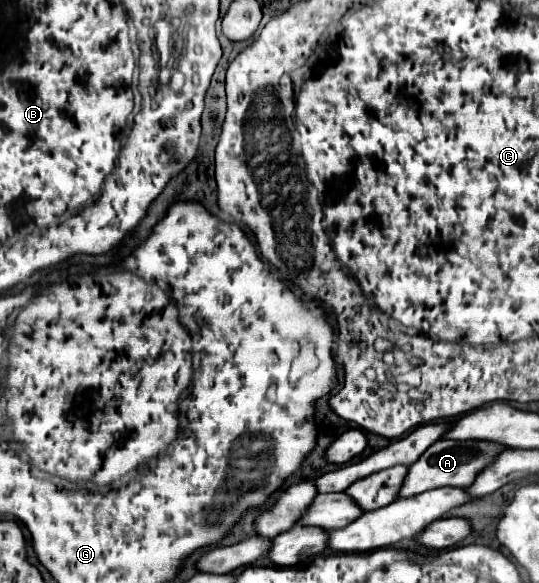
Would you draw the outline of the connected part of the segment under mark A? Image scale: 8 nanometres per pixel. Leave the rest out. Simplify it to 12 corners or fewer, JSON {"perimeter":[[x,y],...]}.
{"perimeter":[[437,441],[413,465],[399,497],[467,487],[503,447]]}

